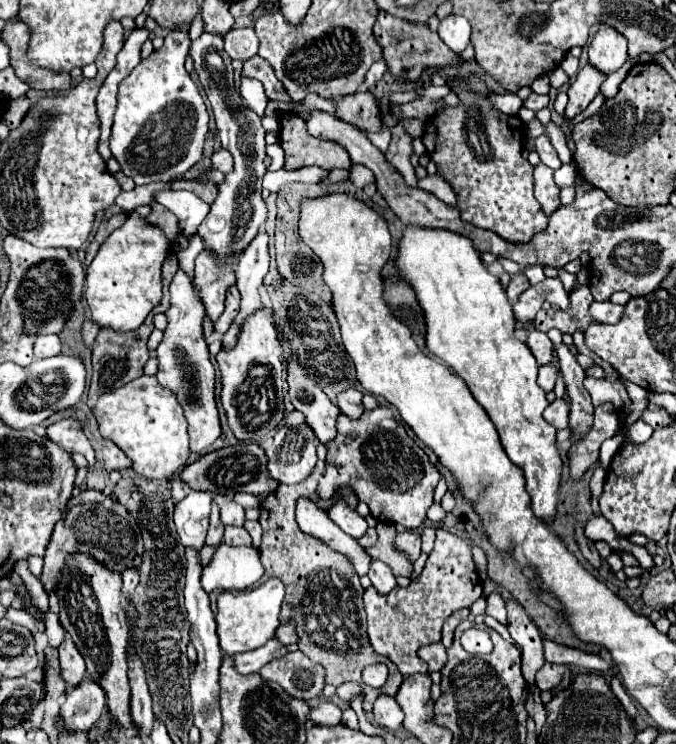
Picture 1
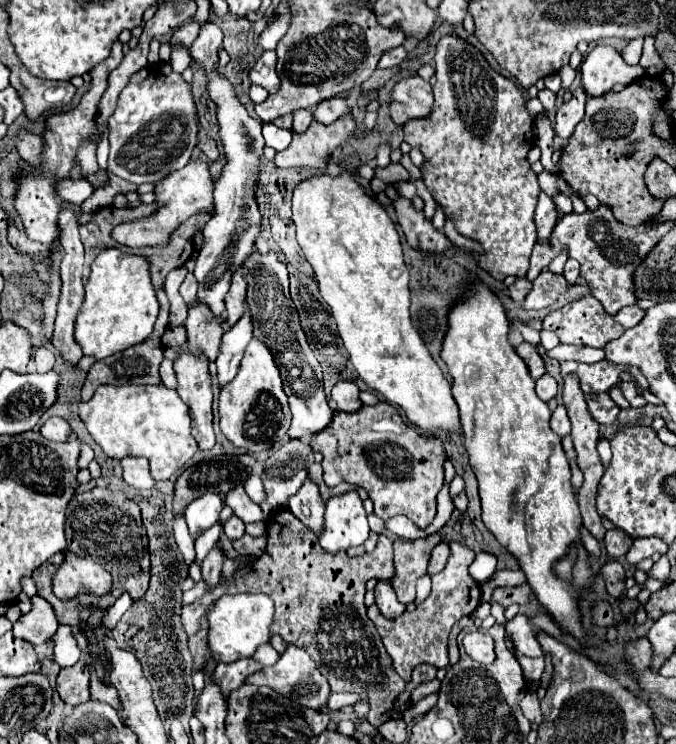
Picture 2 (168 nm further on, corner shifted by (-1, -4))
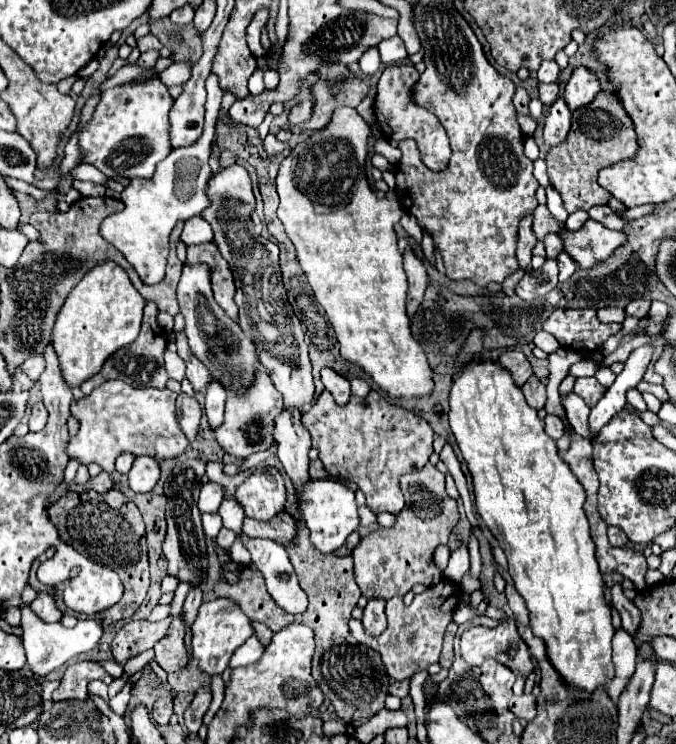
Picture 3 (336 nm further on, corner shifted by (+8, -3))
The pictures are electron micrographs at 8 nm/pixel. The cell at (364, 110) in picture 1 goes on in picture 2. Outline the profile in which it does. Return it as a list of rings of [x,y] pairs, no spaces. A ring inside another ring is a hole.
[[[343,95],[331,97],[331,99],[323,101],[323,103],[319,103],[319,107],[315,109],[315,119],[319,123],[325,123],[325,125],[335,123],[337,119],[347,117],[347,115],[351,115],[351,107],[349,107],[349,103],[347,103],[347,99]]]

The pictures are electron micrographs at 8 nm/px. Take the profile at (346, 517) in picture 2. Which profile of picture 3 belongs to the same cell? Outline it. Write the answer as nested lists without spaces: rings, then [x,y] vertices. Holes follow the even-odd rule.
[[[310,478],[298,492],[298,502],[300,502],[298,510],[310,530],[310,538],[312,538],[314,546],[318,546],[318,550],[324,550],[324,552],[338,550],[346,542],[346,538],[360,526],[354,492],[338,480],[332,480],[332,478],[312,480]]]

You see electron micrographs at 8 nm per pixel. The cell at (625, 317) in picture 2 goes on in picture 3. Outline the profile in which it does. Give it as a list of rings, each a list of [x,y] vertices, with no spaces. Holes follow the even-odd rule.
[[[632,300],[628,306],[626,306],[626,316],[636,316],[636,318],[644,318],[650,310],[650,300]]]

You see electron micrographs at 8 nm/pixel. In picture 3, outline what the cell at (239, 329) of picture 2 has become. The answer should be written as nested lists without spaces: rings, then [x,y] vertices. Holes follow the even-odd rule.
[[[212,382],[210,390],[206,390],[206,416],[210,430],[216,430],[224,422],[224,404],[226,404],[226,390]]]

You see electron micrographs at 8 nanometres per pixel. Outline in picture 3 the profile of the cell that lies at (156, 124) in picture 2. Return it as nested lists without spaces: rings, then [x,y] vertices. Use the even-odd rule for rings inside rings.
[[[160,78],[142,84],[122,84],[100,94],[92,120],[78,134],[78,146],[84,154],[82,164],[96,166],[108,178],[150,178],[160,160],[170,154],[168,112],[172,106],[168,88]]]

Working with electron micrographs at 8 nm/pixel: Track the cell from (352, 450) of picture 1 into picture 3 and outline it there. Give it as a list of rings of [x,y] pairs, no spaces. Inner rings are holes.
[[[324,390],[320,394],[320,398],[310,406],[310,410],[306,410],[302,414],[302,424],[310,430],[312,446],[318,448],[320,460],[326,466],[326,470],[332,476],[346,478],[346,480],[354,482],[366,494],[366,504],[374,514],[378,514],[378,512],[396,514],[396,512],[402,510],[404,496],[402,496],[402,490],[400,490],[400,476],[420,470],[432,454],[434,432],[432,432],[430,424],[422,416],[416,416],[414,412],[388,402],[376,390],[372,390],[364,398],[350,396],[346,406],[338,406],[334,402],[332,394],[328,390]]]

